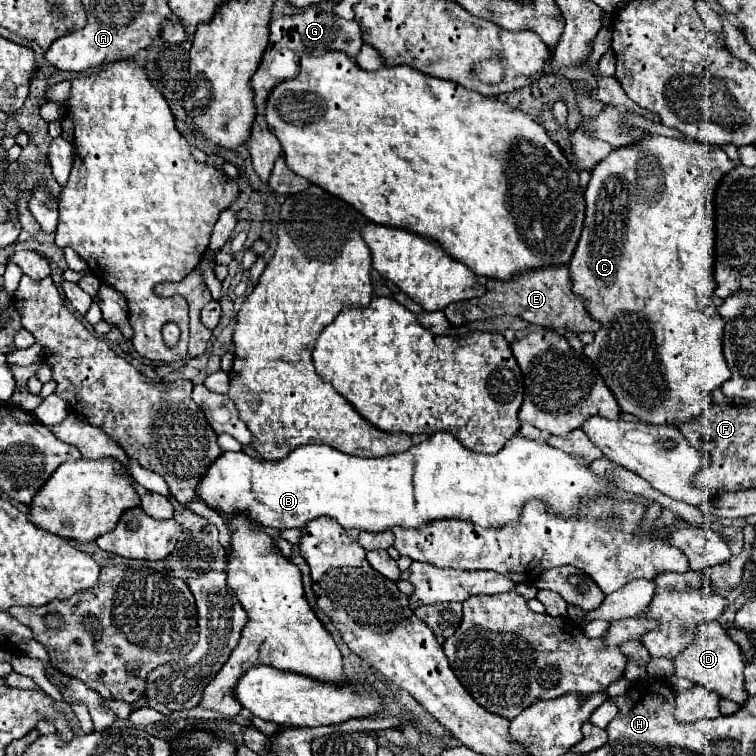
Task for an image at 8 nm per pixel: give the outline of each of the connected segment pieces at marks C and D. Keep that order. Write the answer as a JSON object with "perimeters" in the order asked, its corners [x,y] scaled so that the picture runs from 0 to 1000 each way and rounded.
{"perimeters":[[[[860,177],[849,183],[841,193],[833,196],[820,196],[810,198],[786,225],[783,235],[772,251],[775,259],[775,291],[770,302],[767,320],[762,325],[762,333],[754,344],[754,370],[757,370],[757,386],[775,399],[778,415],[794,426],[794,437],[786,442],[786,452],[772,458],[772,468],[786,479],[791,487],[794,497],[799,500],[802,511],[812,521],[817,537],[823,545],[831,545],[841,553],[847,553],[854,561],[905,561],[913,556],[921,556],[929,550],[929,545],[942,534],[942,519],[944,513],[955,511],[966,489],[960,484],[958,468],[955,468],[955,444],[958,444],[958,421],[950,415],[950,399],[952,394],[944,392],[947,370],[944,370],[944,304],[942,304],[942,251],[947,241],[968,225],[968,212],[960,206],[960,201],[952,193],[939,193],[929,188],[915,188],[915,185],[892,185],[881,180],[868,180]]],[[[929,823],[921,831],[921,847],[892,873],[894,894],[915,899],[918,905],[931,905],[942,913],[947,913],[955,923],[968,926],[974,931],[987,931],[989,915],[984,913],[984,873],[979,870],[979,857],[971,854],[971,849],[963,844],[960,833],[952,828],[952,823]]]]}

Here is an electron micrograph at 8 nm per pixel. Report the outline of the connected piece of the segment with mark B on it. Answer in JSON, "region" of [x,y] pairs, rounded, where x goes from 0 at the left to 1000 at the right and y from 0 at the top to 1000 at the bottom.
{"region":[[[577,571],[558,587],[545,590],[540,598],[505,603],[505,606],[474,606],[455,598],[444,598],[439,590],[397,590],[373,608],[333,606],[323,598],[294,598],[280,616],[275,616],[270,632],[259,643],[259,653],[296,683],[323,680],[341,696],[362,701],[399,698],[415,685],[437,683],[450,690],[458,701],[474,698],[484,704],[505,704],[519,696],[550,698],[582,685],[622,688],[632,696],[667,696],[688,688],[690,669],[704,659],[717,659],[733,680],[746,685],[762,683],[770,659],[804,656],[799,646],[810,640],[804,632],[780,624],[780,616],[762,611],[762,606],[725,590],[720,582],[698,582],[688,574],[675,579],[669,590],[653,601],[632,601],[614,593],[595,571]]]}

